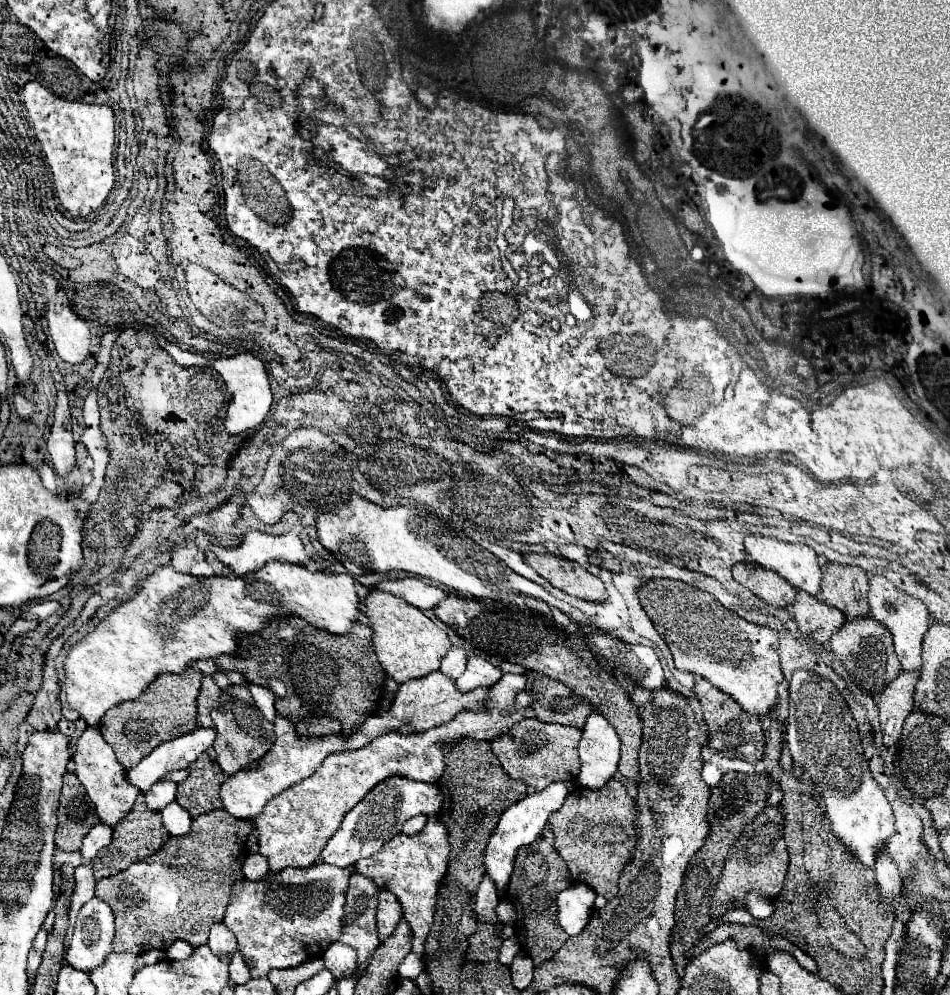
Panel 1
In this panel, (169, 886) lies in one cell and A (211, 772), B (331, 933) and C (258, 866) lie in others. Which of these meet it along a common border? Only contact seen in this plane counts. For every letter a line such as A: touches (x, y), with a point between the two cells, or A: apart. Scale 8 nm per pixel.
A: touches (206, 811)
B: touches (228, 897)
C: touches (242, 865)

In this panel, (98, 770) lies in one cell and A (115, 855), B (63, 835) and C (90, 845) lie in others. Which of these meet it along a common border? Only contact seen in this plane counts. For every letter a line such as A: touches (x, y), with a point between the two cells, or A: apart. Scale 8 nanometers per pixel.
A: touches (128, 811)
B: touches (88, 795)
C: touches (106, 823)

